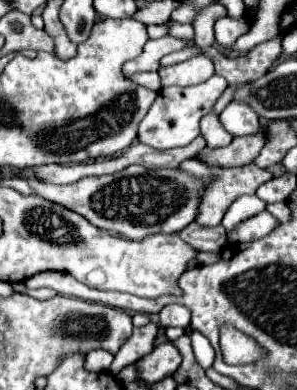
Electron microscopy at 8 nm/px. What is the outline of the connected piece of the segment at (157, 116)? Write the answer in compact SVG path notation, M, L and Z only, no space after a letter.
M213 75L211 79L189 85L189 87L169 87L163 89L157 99L153 101L151 109L139 123L139 141L155 147L155 149L173 149L173 147L183 147L189 145L197 135L199 135L199 121L203 115L211 111L215 101L221 97L221 93L227 89L227 81L219 75Z

